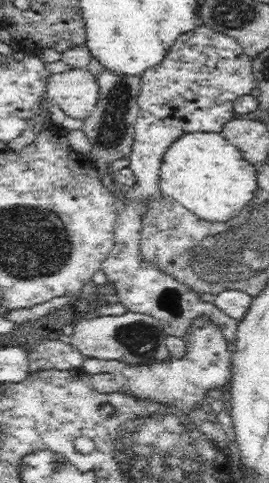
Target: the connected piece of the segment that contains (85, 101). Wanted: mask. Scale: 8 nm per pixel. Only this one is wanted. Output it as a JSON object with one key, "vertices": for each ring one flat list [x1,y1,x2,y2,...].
{"vertices":[[74,68,65,72,52,73,48,78,46,92,50,102,58,104,66,116,76,120,84,120,95,109,99,97,99,86,97,85,97,77,94,77,90,71]]}

